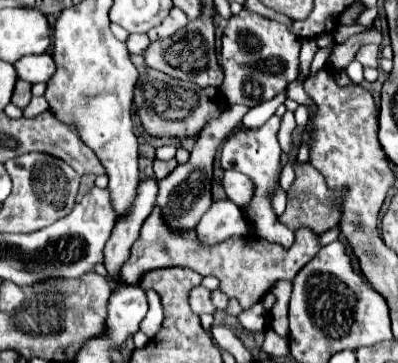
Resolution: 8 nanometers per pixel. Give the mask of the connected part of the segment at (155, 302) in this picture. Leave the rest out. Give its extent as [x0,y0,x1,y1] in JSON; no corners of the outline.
[141,291,163,339]

